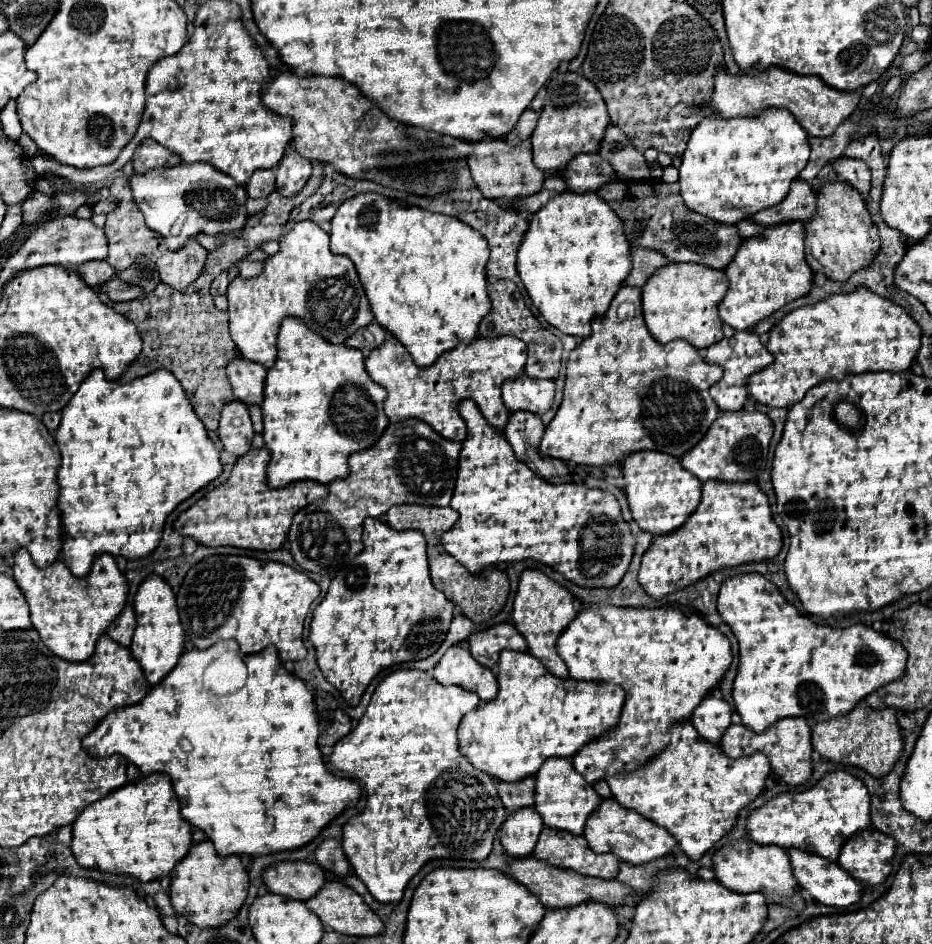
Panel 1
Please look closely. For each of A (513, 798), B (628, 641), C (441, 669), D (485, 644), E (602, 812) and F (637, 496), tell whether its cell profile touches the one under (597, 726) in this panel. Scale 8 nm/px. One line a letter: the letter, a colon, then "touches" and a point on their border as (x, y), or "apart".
A: touches (513, 780)
B: touches (620, 712)
C: touches (497, 691)
D: touches (507, 649)
E: apart
F: apart

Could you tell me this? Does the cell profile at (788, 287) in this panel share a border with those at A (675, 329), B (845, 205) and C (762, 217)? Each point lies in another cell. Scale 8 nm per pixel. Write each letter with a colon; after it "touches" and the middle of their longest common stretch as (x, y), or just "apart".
A: touches (722, 296)
B: touches (803, 249)
C: touches (784, 222)

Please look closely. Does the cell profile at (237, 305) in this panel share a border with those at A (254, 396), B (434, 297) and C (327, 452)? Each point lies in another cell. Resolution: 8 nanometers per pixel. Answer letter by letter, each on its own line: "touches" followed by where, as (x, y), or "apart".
A: touches (254, 360)
B: touches (357, 274)
C: touches (307, 326)

